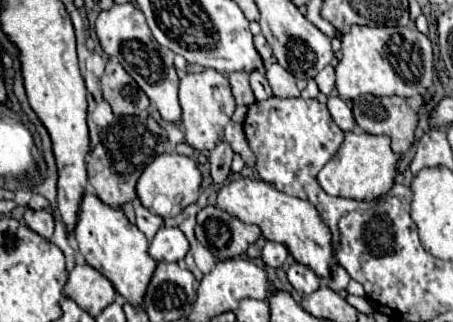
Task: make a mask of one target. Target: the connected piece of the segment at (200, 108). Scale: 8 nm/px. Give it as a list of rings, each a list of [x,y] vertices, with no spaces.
[[[207,68],[197,74],[187,74],[179,86],[179,102],[183,110],[183,132],[187,144],[199,152],[213,150],[223,140],[223,128],[229,124],[235,110],[235,100],[227,76],[213,68]]]

